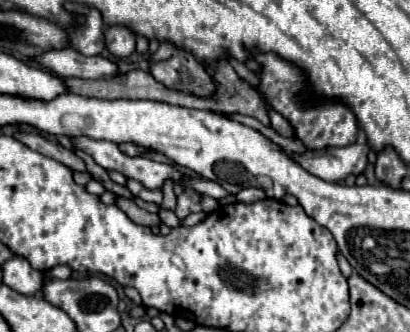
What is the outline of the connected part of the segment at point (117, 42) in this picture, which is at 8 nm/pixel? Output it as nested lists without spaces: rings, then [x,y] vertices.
[[[111,25],[105,29],[107,49],[117,57],[129,57],[135,51],[135,33],[129,27]]]

